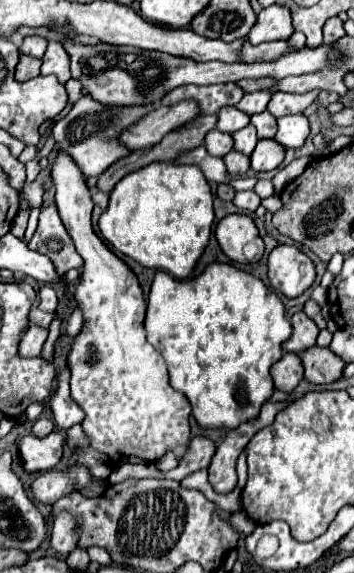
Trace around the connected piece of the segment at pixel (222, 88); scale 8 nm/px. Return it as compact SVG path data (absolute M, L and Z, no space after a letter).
M216 83L216 85L182 85L168 91L162 97L162 105L174 105L182 99L196 99L204 109L204 115L214 115L224 105L236 105L242 99L244 91L236 83Z

